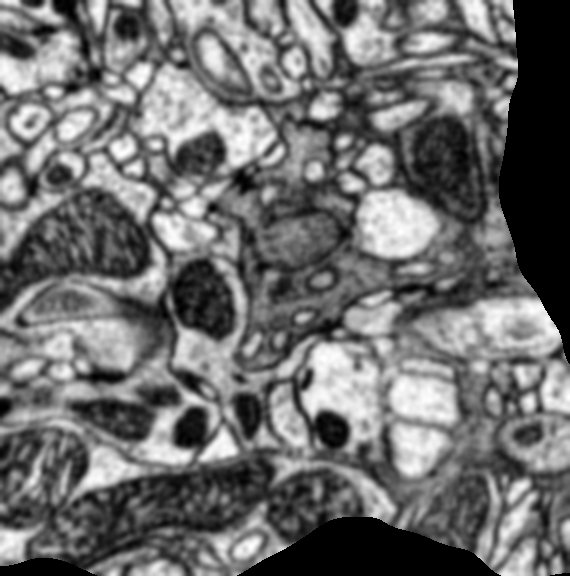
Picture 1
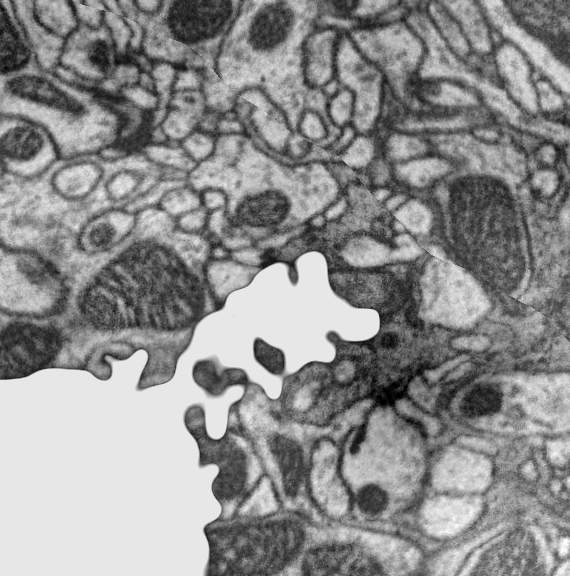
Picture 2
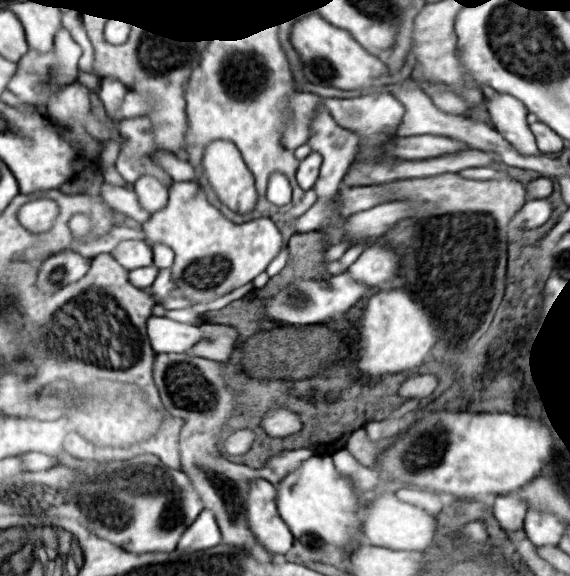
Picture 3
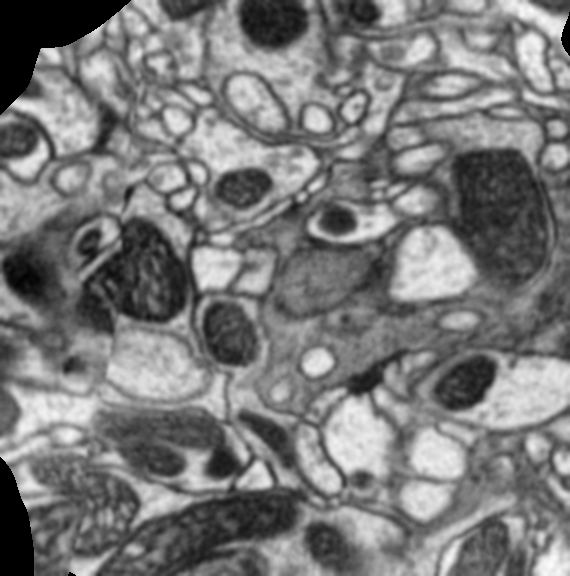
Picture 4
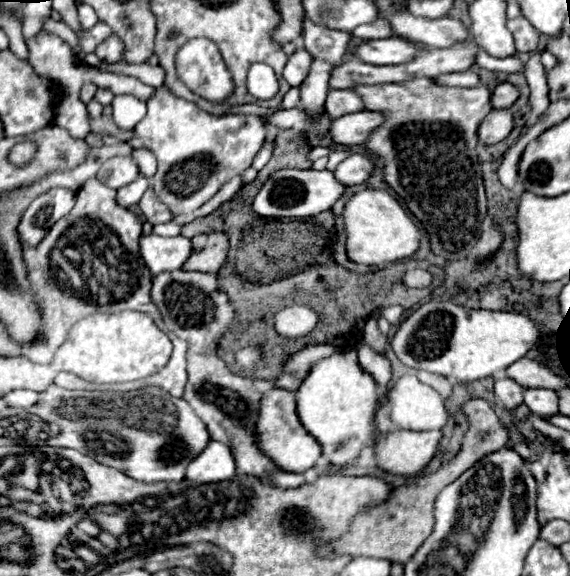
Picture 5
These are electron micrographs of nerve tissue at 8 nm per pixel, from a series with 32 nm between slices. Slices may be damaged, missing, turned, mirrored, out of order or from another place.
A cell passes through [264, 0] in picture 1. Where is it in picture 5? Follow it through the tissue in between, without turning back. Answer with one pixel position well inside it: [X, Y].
[289, 3]

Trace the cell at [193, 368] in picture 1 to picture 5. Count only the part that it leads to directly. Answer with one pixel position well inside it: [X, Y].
[191, 304]

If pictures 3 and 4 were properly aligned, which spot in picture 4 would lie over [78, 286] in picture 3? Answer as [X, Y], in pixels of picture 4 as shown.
[112, 251]

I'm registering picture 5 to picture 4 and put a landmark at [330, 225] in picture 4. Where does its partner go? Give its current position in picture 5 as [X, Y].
[280, 199]

